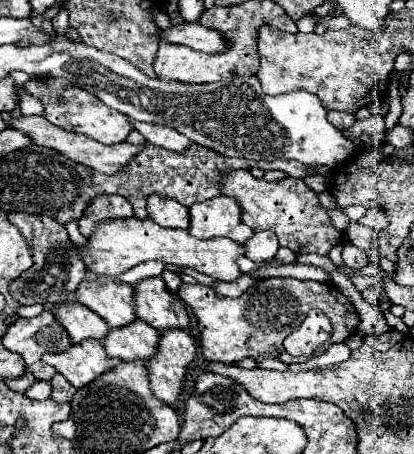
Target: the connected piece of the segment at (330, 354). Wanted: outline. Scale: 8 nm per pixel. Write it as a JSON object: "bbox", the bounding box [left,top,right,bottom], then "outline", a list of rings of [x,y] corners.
{"bbox":[291,343,351,371],"outline":[[[341,343],[341,345],[331,345],[323,355],[311,357],[311,359],[305,361],[305,363],[293,363],[291,369],[295,369],[295,371],[307,371],[307,369],[329,367],[347,361],[349,355],[351,355],[351,349],[349,349],[345,343]]]}

